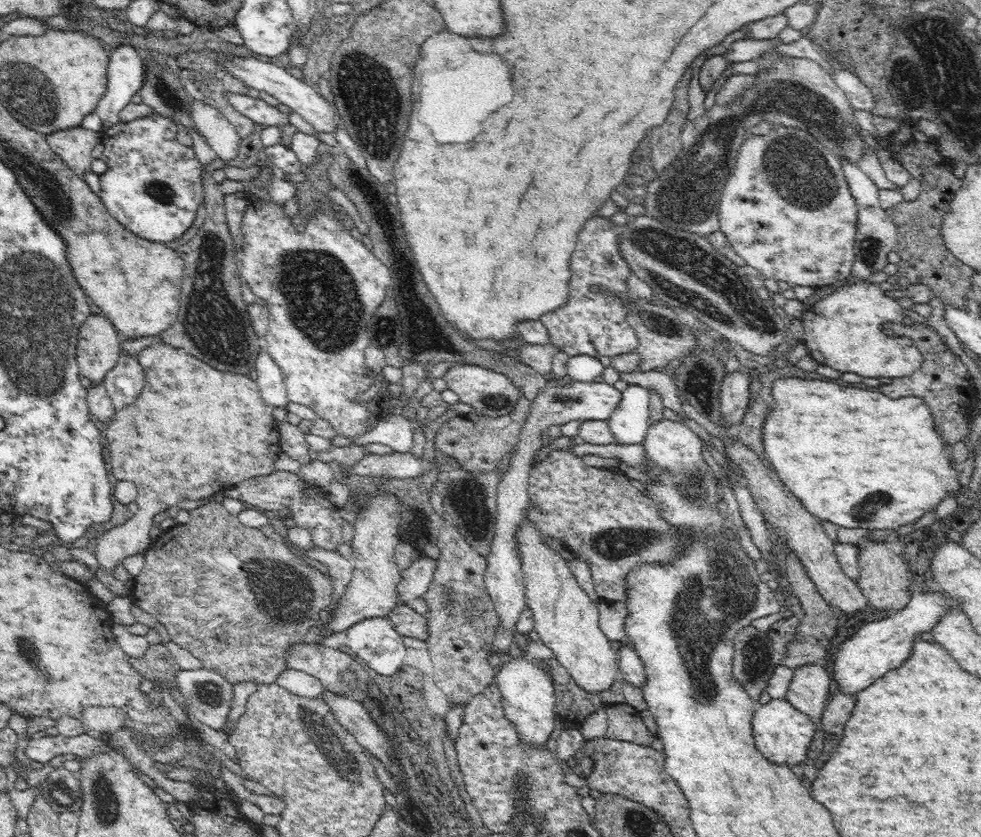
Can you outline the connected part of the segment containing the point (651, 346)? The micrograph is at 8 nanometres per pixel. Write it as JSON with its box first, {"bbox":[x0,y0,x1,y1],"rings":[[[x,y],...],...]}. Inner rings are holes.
{"bbox":[626,314,694,373],"rings":[[[629,314],[626,322],[637,334],[638,344],[634,351],[640,357],[640,364],[636,368],[638,373],[666,366],[676,356],[688,356],[694,348],[692,336],[662,336],[658,332],[652,332],[640,322],[638,314]]]}

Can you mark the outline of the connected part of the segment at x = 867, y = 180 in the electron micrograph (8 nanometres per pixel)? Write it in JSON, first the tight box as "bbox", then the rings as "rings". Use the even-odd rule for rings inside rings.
{"bbox":[840,158,878,207],"rings":[[[840,158],[844,176],[846,177],[849,189],[859,207],[878,207],[877,184],[854,162],[847,158]]]}

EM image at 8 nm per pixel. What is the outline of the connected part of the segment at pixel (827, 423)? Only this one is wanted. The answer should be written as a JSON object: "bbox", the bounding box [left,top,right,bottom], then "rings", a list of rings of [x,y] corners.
{"bbox":[763,377,961,528],"rings":[[[799,377],[776,379],[771,391],[774,405],[769,408],[763,426],[767,460],[778,472],[780,481],[816,519],[844,528],[898,528],[916,521],[961,486],[959,473],[944,452],[946,444],[940,432],[934,430],[932,410],[925,399],[910,396],[892,400],[872,390],[844,388],[832,382]]]}

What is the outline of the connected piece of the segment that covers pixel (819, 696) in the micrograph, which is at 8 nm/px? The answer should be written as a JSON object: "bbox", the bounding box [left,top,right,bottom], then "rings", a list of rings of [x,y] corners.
{"bbox":[785,664,830,726],"rings":[[[809,664],[794,669],[785,699],[819,726],[830,696],[828,672],[819,664]]]}

